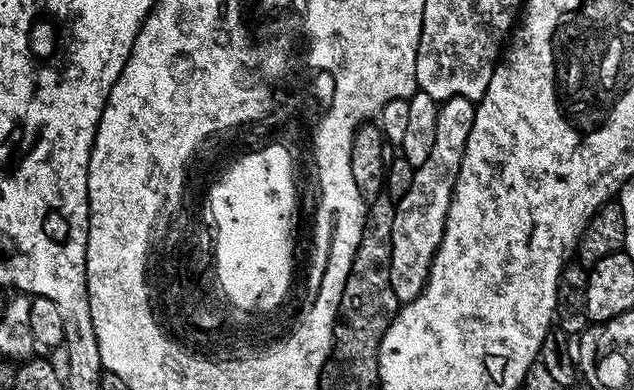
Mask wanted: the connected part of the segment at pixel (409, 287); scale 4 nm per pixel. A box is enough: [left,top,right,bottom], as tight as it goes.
[389,97,475,303]

